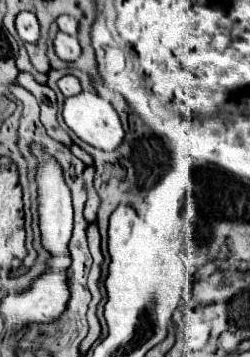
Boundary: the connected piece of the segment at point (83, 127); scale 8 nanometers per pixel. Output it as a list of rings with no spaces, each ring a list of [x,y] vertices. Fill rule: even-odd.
[[[83,91],[69,97],[63,105],[63,119],[83,141],[103,151],[115,151],[125,137],[115,107],[97,93]]]

